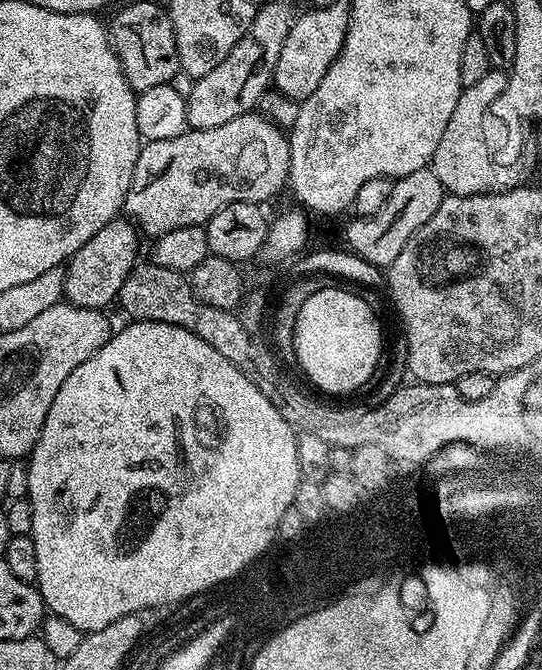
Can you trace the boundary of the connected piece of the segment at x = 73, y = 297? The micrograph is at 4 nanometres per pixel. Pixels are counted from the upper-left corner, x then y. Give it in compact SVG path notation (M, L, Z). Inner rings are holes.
M117 218L102 226L66 261L64 273L66 286L64 287L64 300L74 306L83 308L107 309L107 304L117 299L122 290L122 282L130 274L130 270L138 263L136 255L140 252L141 233L135 223L127 218Z

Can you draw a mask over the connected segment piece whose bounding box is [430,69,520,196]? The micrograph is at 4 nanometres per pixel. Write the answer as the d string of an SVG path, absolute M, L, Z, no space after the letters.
M489 69L486 74L482 76L478 80L478 82L474 82L473 86L470 87L463 87L460 91L460 96L458 98L458 103L456 106L454 106L454 113L450 116L450 120L446 124L445 133L442 134L442 139L440 142L438 142L438 148L435 151L435 153L432 156L432 162L431 162L431 169L434 174L438 174L438 182L442 182L442 186L444 187L445 193L454 195L454 196L477 196L478 194L486 194L487 192L503 192L505 191L506 184L503 184L502 181L500 181L500 172L498 169L496 169L496 164L491 159L494 155L497 156L500 160L510 160L510 162L520 162L520 136L518 134L510 134L510 138L508 136L498 136L498 134L494 134L494 130L492 130L492 134L490 134L490 130L484 130L486 128L486 118L488 118L488 106L490 106L490 102L494 100L494 96L500 92L500 90L503 90L502 86L508 85L508 79L509 75L503 70L503 69Z

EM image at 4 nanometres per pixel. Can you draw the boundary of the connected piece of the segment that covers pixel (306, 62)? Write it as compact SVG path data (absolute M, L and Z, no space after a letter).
M333 2L325 8L309 8L309 12L304 12L301 16L299 13L293 19L272 75L275 91L286 94L286 98L301 102L310 98L314 90L318 90L322 78L326 78L326 70L334 62L334 58L338 58L346 42L350 19L350 8L347 3Z

